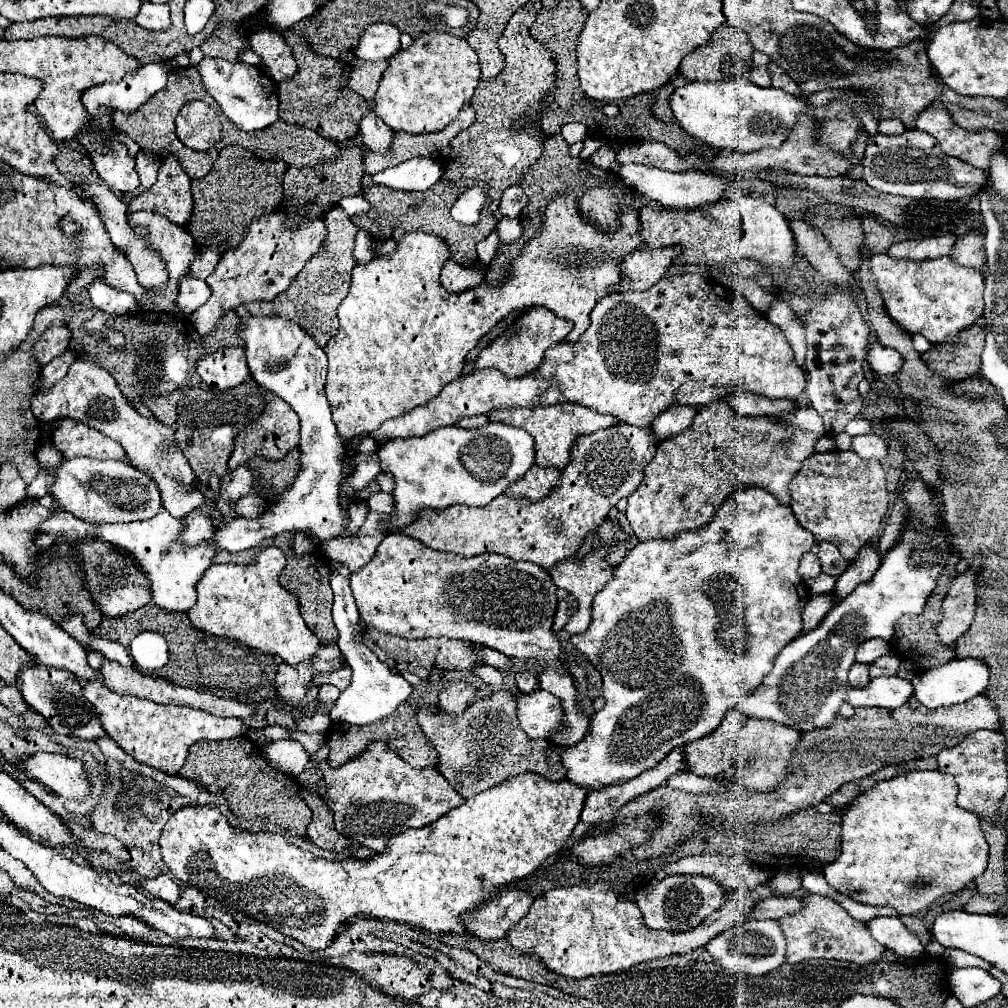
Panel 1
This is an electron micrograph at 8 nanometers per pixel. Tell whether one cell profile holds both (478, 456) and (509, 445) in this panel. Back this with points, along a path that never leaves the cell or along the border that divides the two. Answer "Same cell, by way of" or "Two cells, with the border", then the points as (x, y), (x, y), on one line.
Same cell, by way of (494, 448)

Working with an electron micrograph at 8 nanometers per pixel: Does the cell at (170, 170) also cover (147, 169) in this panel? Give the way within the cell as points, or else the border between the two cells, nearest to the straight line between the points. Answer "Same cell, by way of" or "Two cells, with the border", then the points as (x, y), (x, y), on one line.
Two cells, with the border (128, 203), (155, 184), (158, 170), (163, 161)

